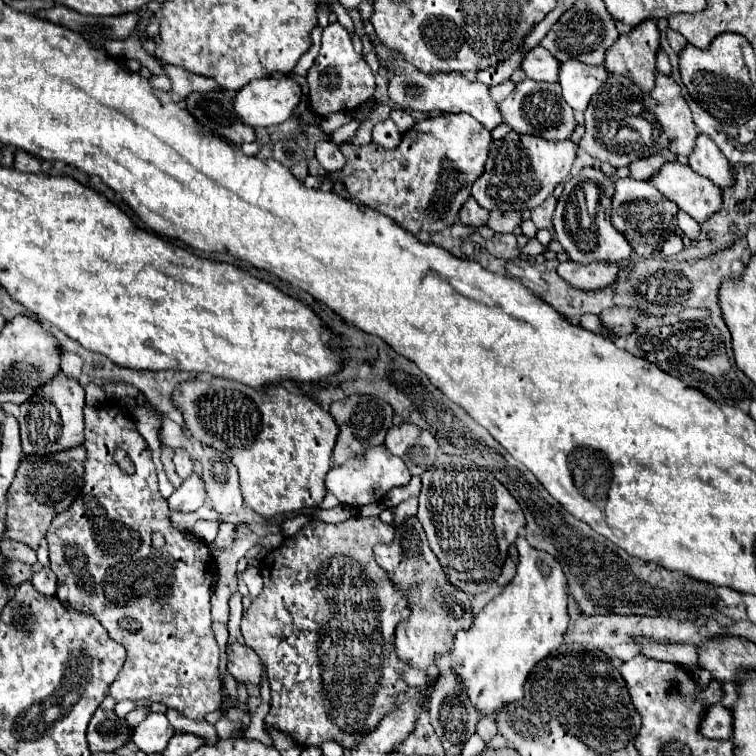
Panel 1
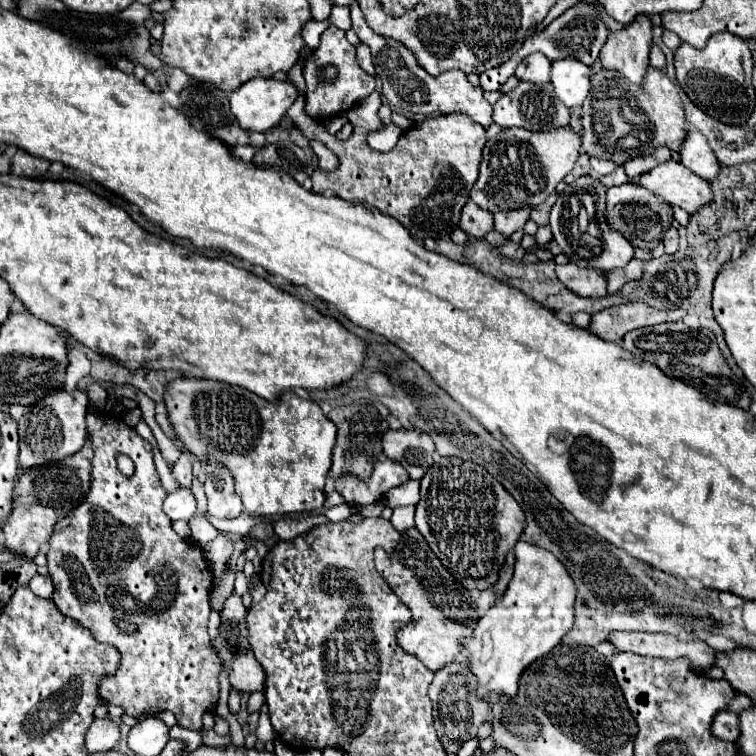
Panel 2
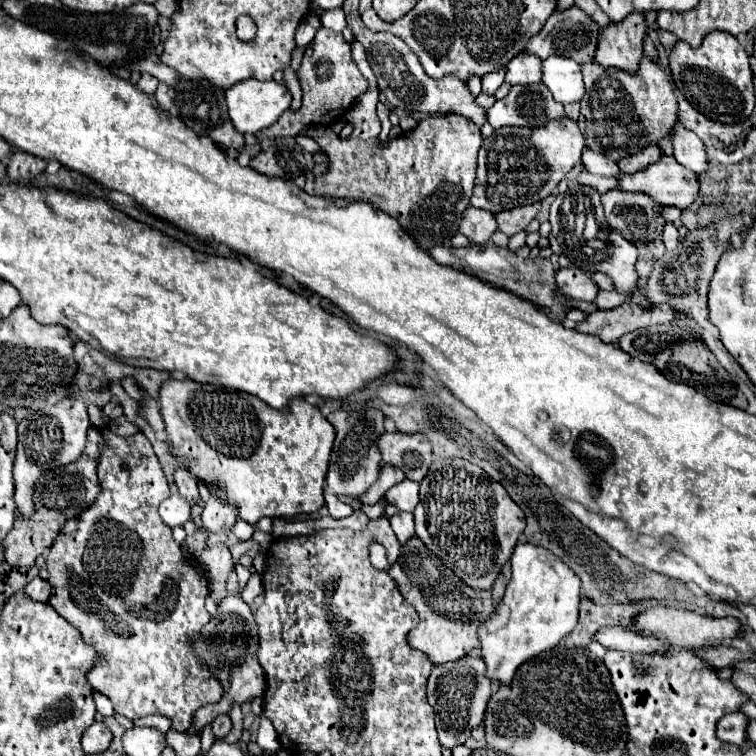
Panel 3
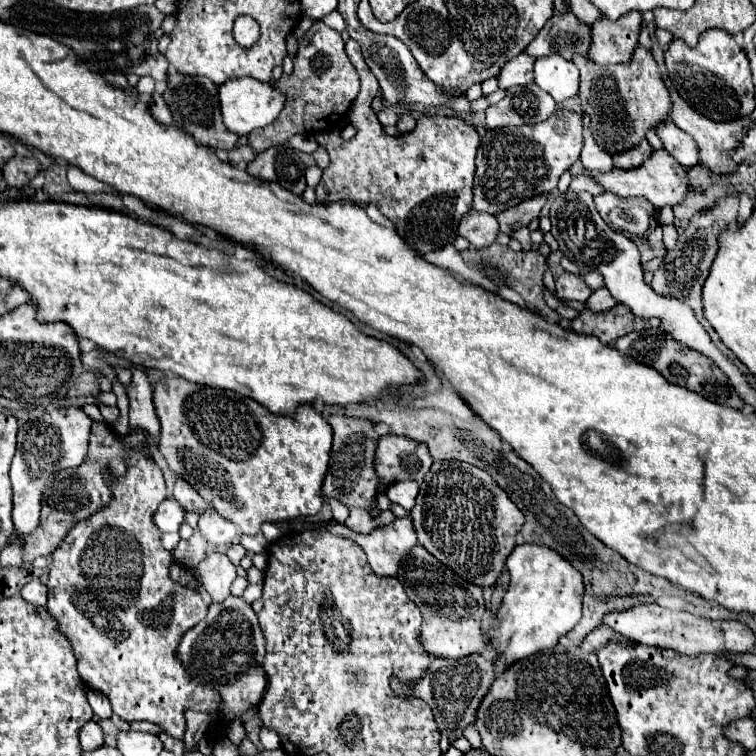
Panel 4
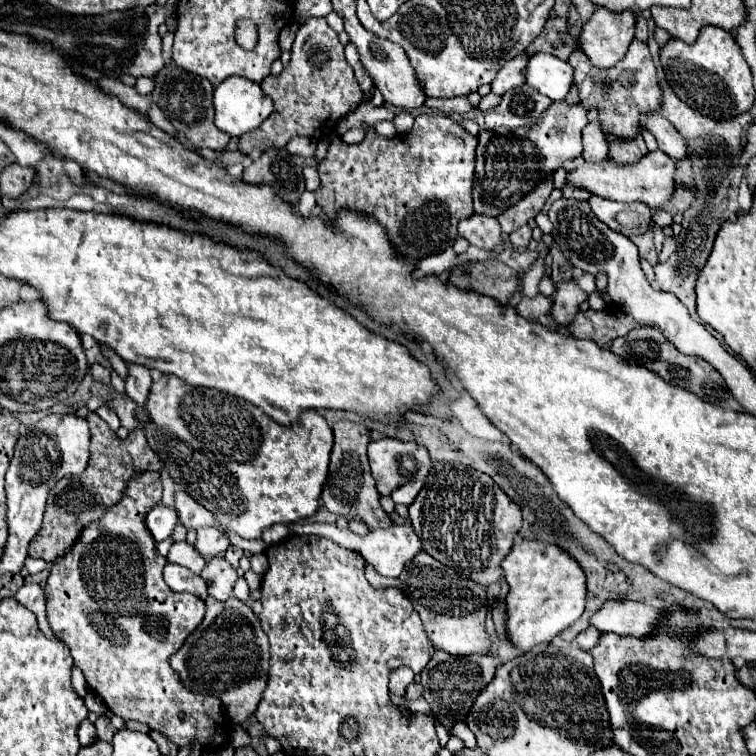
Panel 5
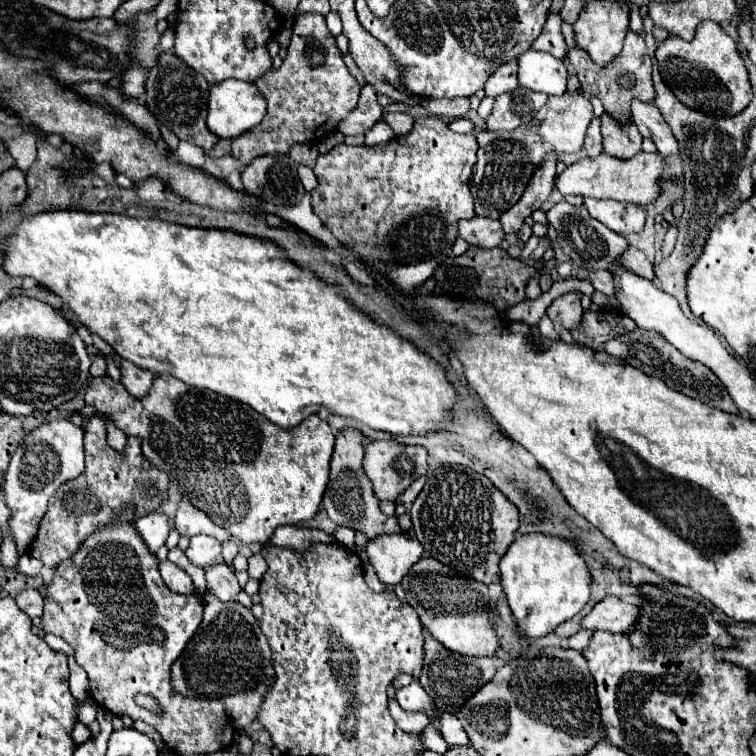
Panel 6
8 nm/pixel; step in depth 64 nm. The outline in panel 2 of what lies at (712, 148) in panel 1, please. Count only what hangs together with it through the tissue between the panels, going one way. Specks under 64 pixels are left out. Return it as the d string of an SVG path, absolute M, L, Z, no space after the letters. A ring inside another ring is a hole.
M690 128L690 138L686 138L686 142L682 144L680 158L682 164L700 178L714 180L720 174L720 162L716 160L716 154L712 152L706 136L696 128Z

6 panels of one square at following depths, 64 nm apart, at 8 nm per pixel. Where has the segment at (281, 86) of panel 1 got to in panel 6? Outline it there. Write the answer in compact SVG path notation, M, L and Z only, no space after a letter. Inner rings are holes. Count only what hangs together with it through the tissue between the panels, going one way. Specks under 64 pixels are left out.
M230 78L210 88L208 108L208 128L214 130L214 134L218 134L220 138L236 138L246 130L254 128L258 122L262 122L262 118L266 116L266 98L258 92L254 84Z

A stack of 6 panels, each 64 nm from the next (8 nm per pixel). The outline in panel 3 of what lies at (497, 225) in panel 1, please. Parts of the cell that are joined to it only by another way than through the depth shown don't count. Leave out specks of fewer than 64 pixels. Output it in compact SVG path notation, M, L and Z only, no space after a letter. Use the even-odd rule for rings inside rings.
M540 204L522 206L518 210L506 210L506 212L496 216L498 230L502 230L506 236L514 236L516 232L526 230L526 226L530 224L530 220L534 220L538 210L540 210Z

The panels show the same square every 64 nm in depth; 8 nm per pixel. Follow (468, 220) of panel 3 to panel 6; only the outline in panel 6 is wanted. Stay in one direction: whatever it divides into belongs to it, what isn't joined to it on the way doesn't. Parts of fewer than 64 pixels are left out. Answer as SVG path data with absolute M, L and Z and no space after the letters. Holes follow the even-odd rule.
M474 216L470 220L460 222L460 238L464 238L472 246L496 248L504 240L504 230L498 220Z

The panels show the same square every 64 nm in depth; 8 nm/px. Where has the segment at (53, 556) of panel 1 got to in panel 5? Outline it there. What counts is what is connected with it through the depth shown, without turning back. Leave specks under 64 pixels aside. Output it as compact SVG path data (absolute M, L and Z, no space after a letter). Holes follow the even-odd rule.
M150 470L136 472L120 502L106 510L100 520L84 526L70 552L54 560L46 584L46 618L52 632L68 644L74 664L82 670L88 686L104 698L112 714L124 720L144 722L178 746L198 740L204 748L218 748L228 744L228 722L222 714L222 702L218 702L218 698L204 698L186 688L168 660L170 654L182 646L186 636L202 622L206 606L204 600L194 594L172 592L162 578L168 560L158 554L156 540L144 522L146 514L160 504L160 500L160 474Z

